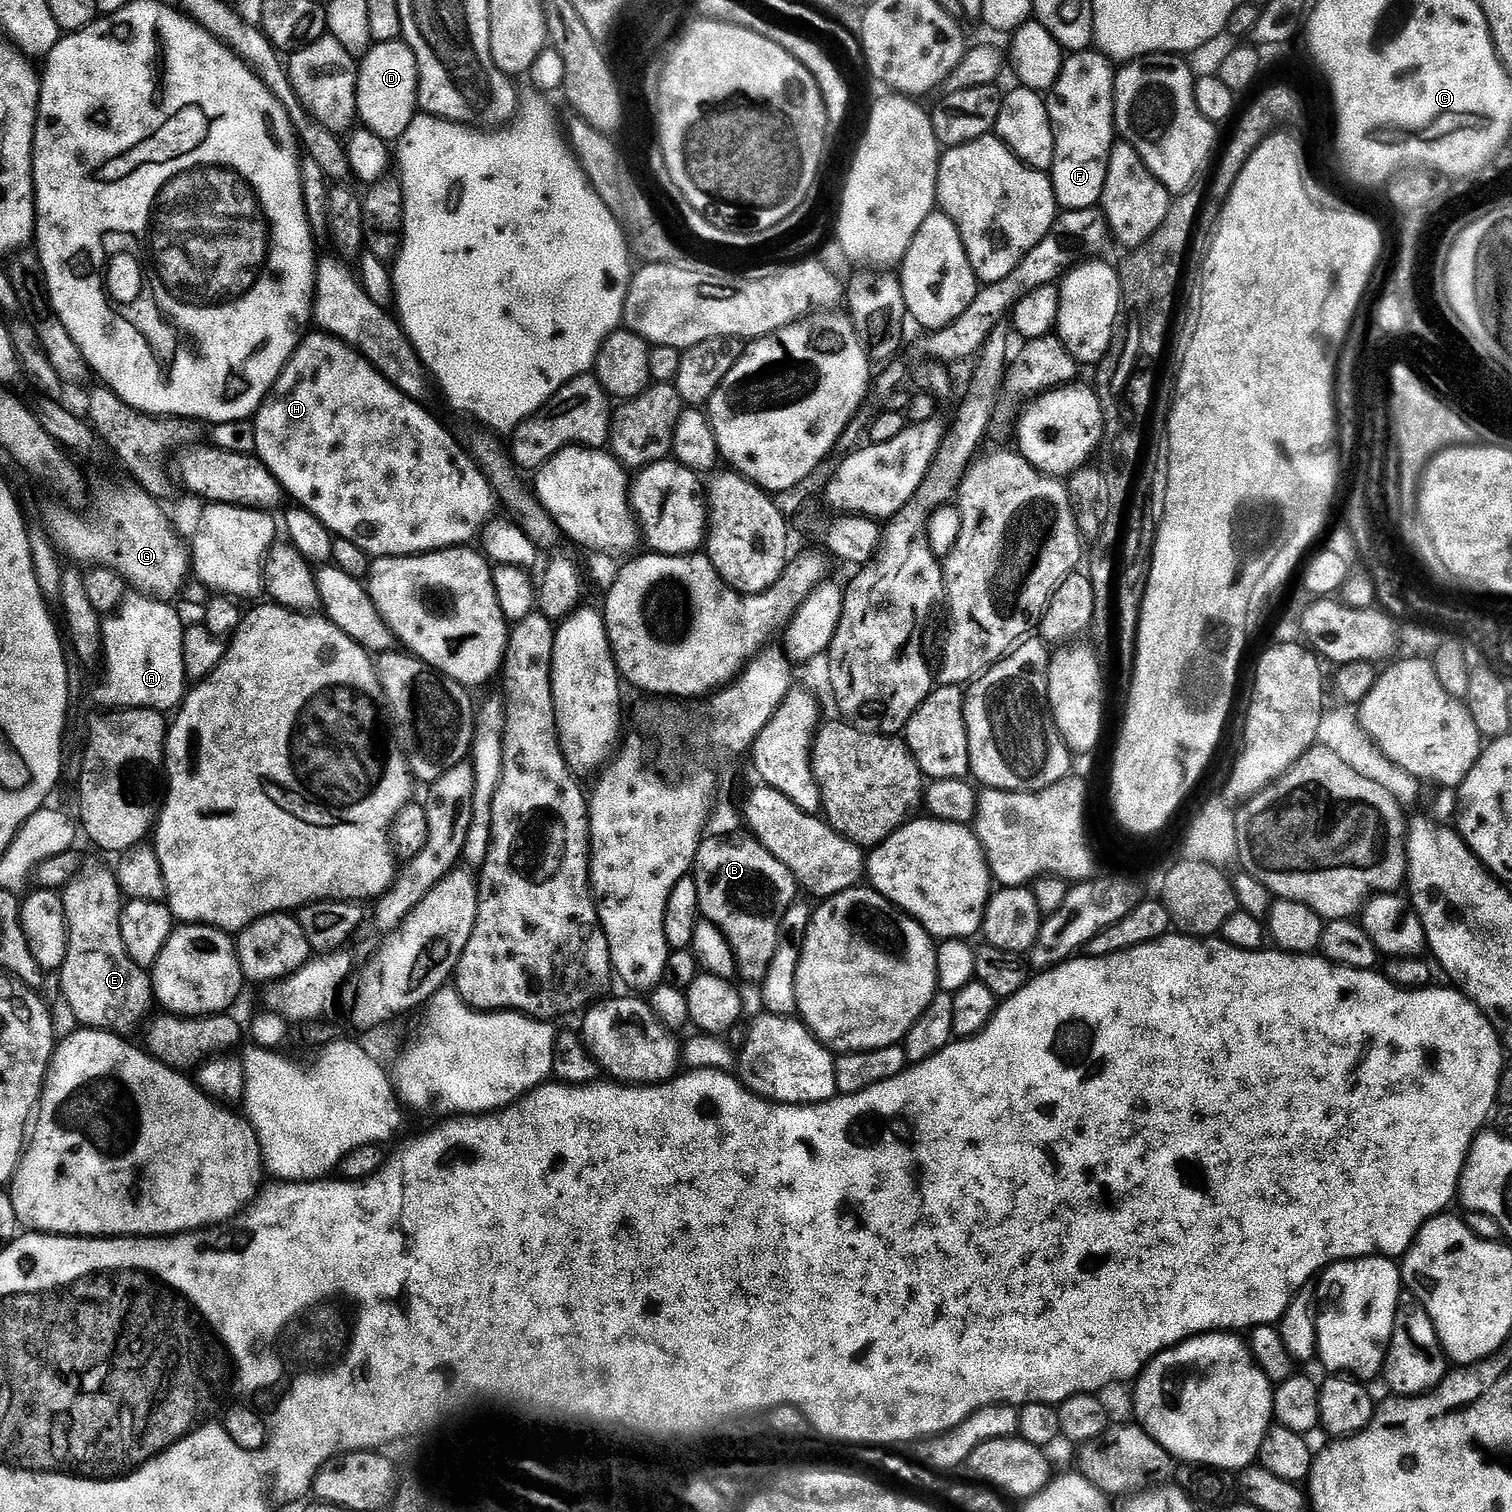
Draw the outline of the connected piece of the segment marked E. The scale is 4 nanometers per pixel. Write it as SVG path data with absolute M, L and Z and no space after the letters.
M88 860L75 869L72 881L62 888L64 917L68 923L68 953L63 968L59 969L60 992L62 1000L70 1009L80 1026L99 1028L101 1030L120 1030L131 1016L138 1016L153 1007L154 993L149 973L132 961L122 942L120 930L120 914L122 911L122 893L116 873L111 867L99 864L96 860Z

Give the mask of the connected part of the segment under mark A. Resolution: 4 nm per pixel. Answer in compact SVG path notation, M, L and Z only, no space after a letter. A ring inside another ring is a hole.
M128 592L120 601L117 610L101 621L101 653L106 668L106 684L99 686L94 694L102 708L148 708L156 711L175 711L187 693L188 677L184 660L183 636L185 623L167 601L155 600L143 593Z

